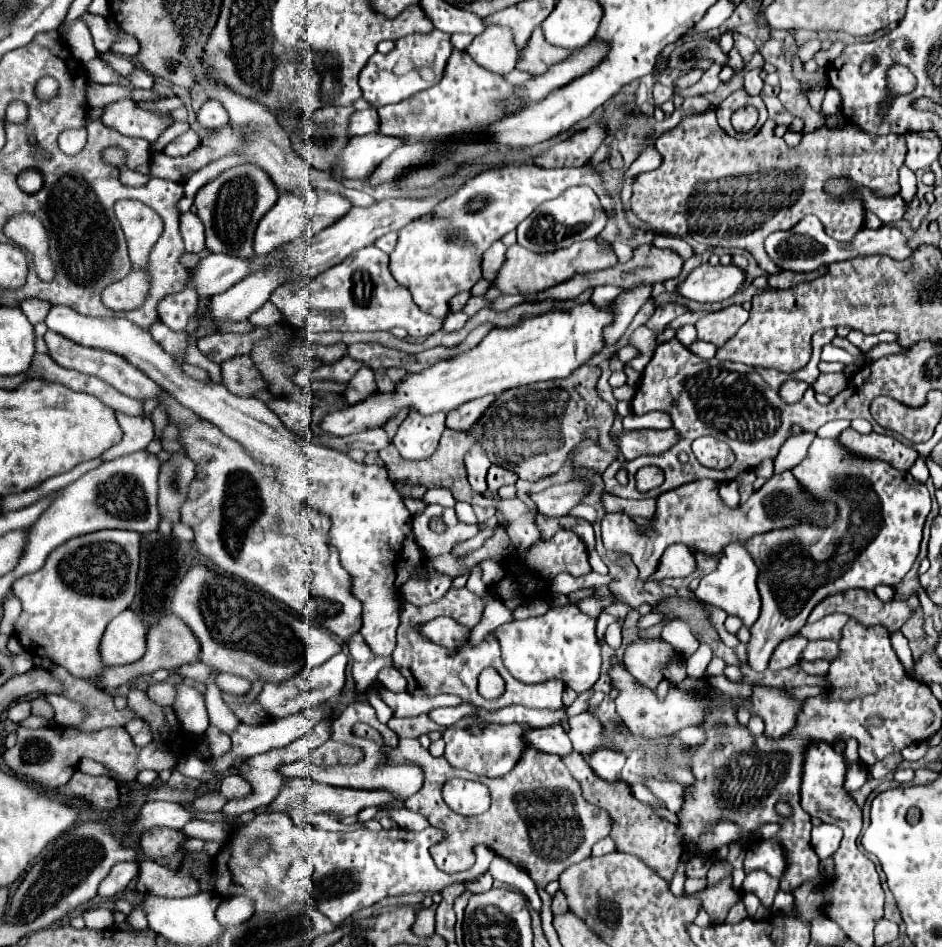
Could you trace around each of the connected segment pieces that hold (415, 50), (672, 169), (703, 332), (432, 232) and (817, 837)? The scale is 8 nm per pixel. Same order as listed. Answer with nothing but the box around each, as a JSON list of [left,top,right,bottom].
[[358,29,454,109],[630,111,906,273],[696,305,748,347],[390,165,616,317],[810,823,842,859]]

